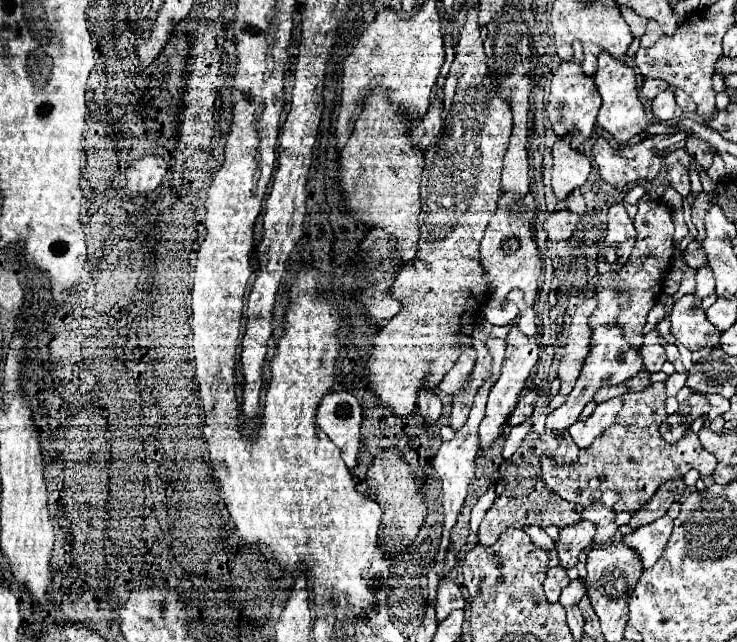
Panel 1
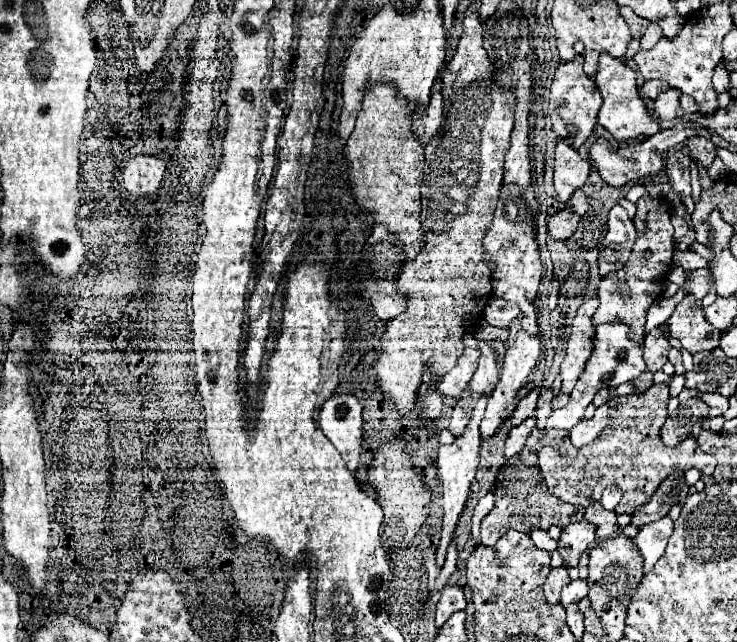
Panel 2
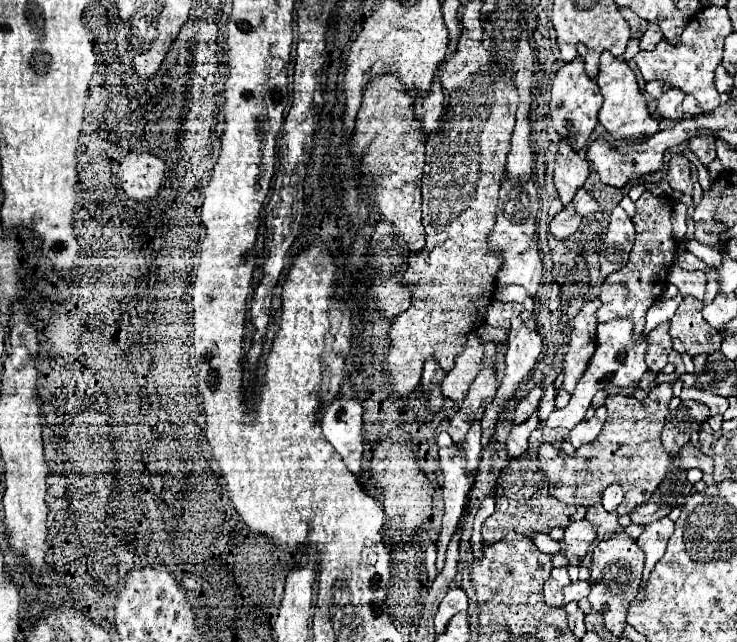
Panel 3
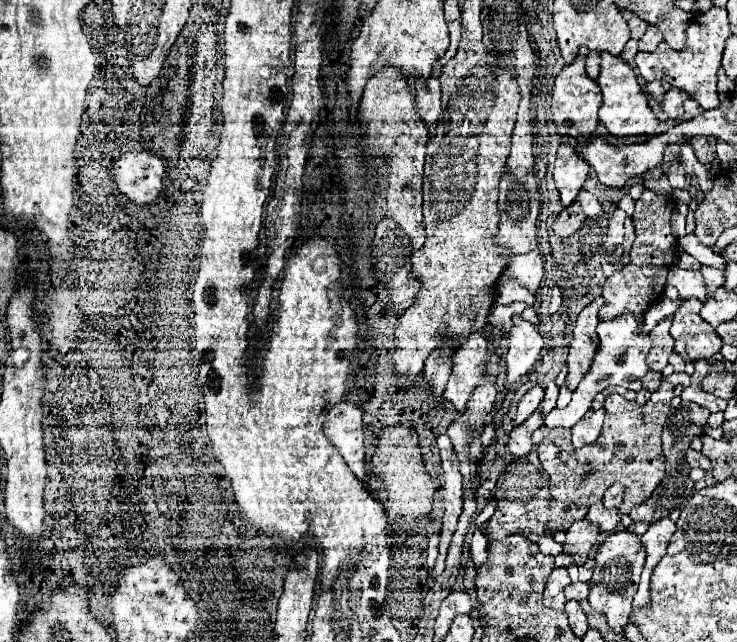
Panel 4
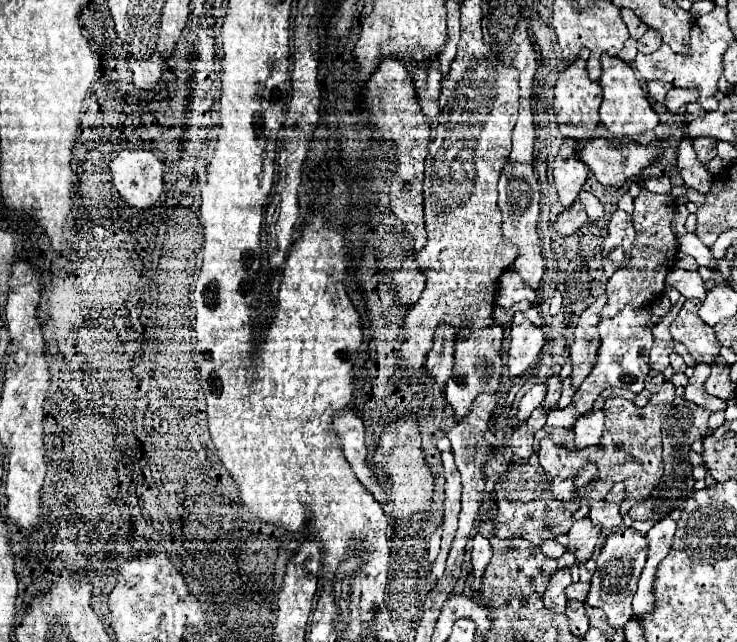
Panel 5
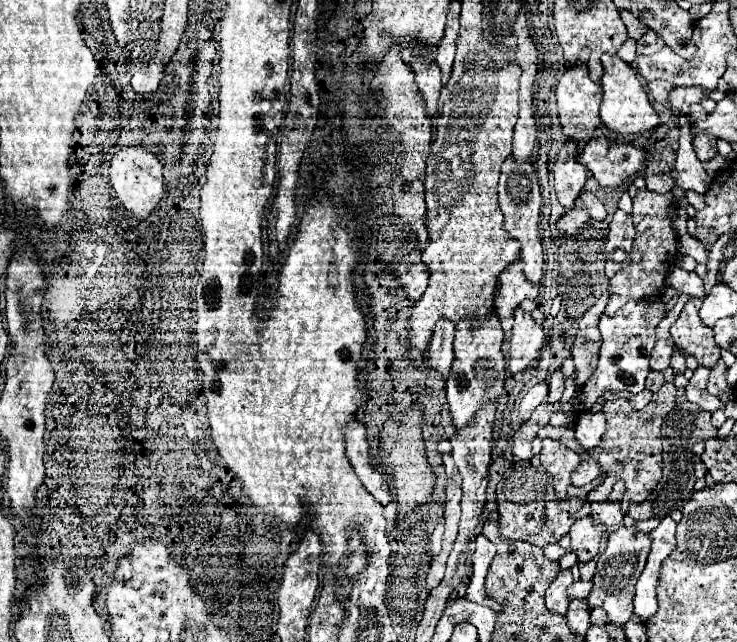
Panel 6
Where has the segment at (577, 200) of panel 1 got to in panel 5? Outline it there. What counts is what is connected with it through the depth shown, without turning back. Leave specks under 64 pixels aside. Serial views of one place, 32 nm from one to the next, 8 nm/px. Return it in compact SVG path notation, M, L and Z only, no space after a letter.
M580 192L578 194L578 200L584 204L584 210L586 210L586 214L590 216L590 218L598 218L598 216L604 216L604 208L602 208L602 204L600 204L600 200L594 196L594 194L590 194L590 192Z

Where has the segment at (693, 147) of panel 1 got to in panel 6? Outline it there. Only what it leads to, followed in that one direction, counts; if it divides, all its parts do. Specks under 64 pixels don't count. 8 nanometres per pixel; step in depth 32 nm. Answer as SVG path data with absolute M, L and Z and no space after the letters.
M698 134L694 138L694 150L698 154L698 160L702 162L708 162L716 156L716 138L710 138L708 134Z

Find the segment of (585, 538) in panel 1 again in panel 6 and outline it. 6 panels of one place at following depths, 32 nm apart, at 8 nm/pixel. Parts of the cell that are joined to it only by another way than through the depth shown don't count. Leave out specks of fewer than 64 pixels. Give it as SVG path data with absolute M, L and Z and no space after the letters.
M590 516L580 518L580 520L576 520L572 524L572 528L568 532L568 536L572 540L570 550L578 554L578 560L580 562L592 560L592 556L598 552L602 532L604 532L604 526L594 526Z

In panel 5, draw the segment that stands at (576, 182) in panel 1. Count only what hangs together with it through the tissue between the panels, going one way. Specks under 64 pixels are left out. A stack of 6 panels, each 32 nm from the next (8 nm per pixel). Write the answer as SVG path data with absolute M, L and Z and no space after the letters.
M562 148L554 162L554 182L564 208L570 208L576 200L582 184L586 182L588 166L580 162L572 148Z

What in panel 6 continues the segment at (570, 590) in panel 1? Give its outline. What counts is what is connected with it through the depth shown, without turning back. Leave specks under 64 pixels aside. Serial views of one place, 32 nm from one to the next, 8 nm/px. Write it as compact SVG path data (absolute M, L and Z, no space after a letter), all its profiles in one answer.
M578 580L578 582L572 582L570 586L568 586L568 598L578 598L578 600L584 600L586 596L588 596L588 592L590 592L590 588L592 588L592 582L582 582L582 580Z

